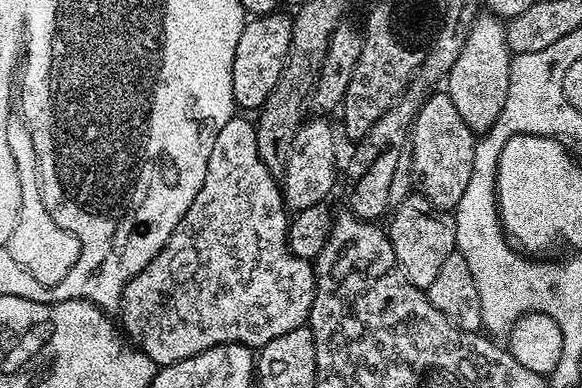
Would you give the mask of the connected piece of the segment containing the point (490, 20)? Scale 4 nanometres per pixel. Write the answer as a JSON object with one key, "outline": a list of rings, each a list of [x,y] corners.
{"outline":[[[495,16],[477,17],[446,79],[446,93],[450,100],[454,100],[454,108],[458,108],[466,128],[470,128],[477,136],[494,128],[494,120],[498,120],[498,112],[502,112],[502,104],[506,104],[513,57],[512,51],[508,49],[505,23]]]}

